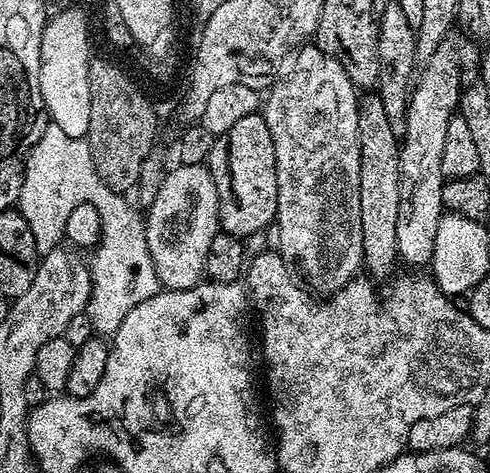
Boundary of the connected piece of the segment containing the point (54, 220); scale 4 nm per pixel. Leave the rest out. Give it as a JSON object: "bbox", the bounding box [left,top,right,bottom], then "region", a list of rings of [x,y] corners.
{"bbox":[17,122,121,253],"region":[[[48,122],[45,133],[37,140],[27,157],[23,188],[17,204],[25,221],[29,221],[29,229],[33,229],[37,250],[46,253],[60,246],[67,229],[69,213],[73,213],[77,205],[88,203],[102,208],[103,203],[115,203],[118,199],[121,199],[120,192],[109,189],[105,181],[97,177],[89,145],[77,137],[69,137],[69,133],[62,131],[56,123]]]}

